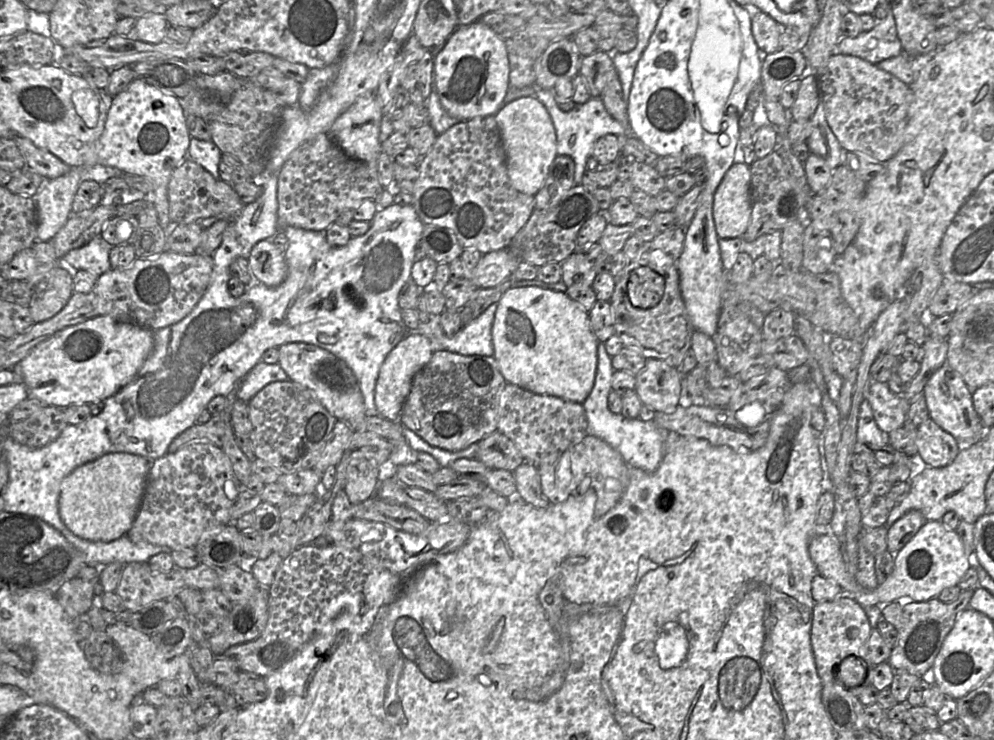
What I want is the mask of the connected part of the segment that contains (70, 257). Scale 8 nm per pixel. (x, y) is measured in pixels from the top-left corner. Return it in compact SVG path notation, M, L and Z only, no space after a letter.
M101 236L69 251L63 256L64 264L73 271L86 270L100 276L111 269L109 253L111 245Z

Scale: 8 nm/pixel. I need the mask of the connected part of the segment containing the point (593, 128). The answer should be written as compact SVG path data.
M533 86L535 97L546 107L556 132L556 151L558 155L570 156L575 164L575 185L581 184L583 174L587 170L586 163L593 156L595 142L606 134L627 136L628 129L615 120L605 109L601 97L591 97L586 103L577 105L568 112L559 109L552 90Z

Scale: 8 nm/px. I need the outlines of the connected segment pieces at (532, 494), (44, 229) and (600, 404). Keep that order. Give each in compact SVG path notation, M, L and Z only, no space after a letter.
M524 462L512 473L516 481L517 497L520 500L538 508L545 508L550 504L542 492L537 466Z
M87 167L71 170L55 179L46 180L34 196L37 206L37 240L51 241L71 215L74 196L81 181L90 179Z
M599 343L597 349L598 362L593 388L582 403L587 418L588 435L596 436L616 451L629 467L636 467L643 471L652 473L659 467L665 454L667 436L669 431L660 428L653 420L643 421L639 417L627 419L621 413L614 414L608 408L608 396L612 390L612 357L608 355L605 345Z

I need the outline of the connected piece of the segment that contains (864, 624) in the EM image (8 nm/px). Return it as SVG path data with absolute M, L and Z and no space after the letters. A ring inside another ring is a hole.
M841 595L834 600L815 603L812 610L810 640L817 674L822 685L837 684L846 687L840 678L840 664L848 656L858 657L867 670L864 682L848 688L849 693L857 697L863 689L872 685L872 664L868 658L868 640L872 631L864 607L848 595Z

